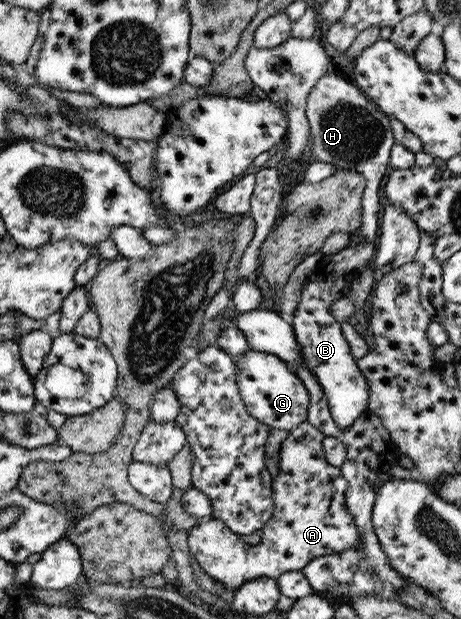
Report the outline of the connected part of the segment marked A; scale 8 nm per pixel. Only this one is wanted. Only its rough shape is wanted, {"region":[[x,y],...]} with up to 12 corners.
{"region":[[304,421],[280,442],[256,545],[222,521],[187,530],[224,589],[360,548],[348,486]]}

